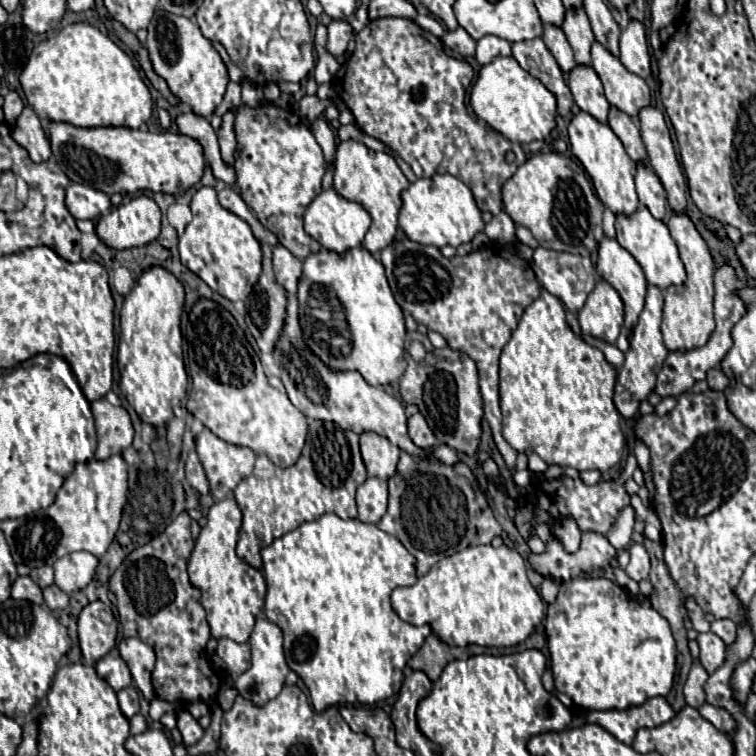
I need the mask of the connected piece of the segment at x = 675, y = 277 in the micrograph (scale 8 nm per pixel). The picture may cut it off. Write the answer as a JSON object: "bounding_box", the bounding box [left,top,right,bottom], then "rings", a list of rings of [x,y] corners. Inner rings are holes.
{"bounding_box":[615,205,685,289],"rings":[[[639,205],[633,215],[615,215],[615,231],[619,245],[625,247],[637,259],[651,285],[667,289],[669,285],[681,285],[685,281],[685,269],[667,225],[659,219],[653,219],[645,205]]]}

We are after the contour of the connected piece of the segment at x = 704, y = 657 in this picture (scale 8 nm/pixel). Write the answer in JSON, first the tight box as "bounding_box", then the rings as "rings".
{"bounding_box":[697,631,727,673],"rings":[[[713,631],[699,633],[697,643],[699,643],[699,659],[701,659],[701,665],[705,667],[705,671],[713,673],[715,669],[719,669],[721,663],[725,661],[725,653],[727,653],[725,643]]]}

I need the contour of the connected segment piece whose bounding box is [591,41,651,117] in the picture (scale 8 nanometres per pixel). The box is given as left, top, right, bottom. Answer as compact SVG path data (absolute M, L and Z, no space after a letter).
M593 41L591 47L591 65L599 73L605 87L605 97L613 107L635 117L641 107L651 103L647 83L639 75L627 71L625 65L597 41Z

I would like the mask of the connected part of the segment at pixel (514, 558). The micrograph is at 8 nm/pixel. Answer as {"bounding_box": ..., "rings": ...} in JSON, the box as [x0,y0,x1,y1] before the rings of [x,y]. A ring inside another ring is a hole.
{"bounding_box":[391,545,545,647],"rings":[[[491,545],[467,547],[461,553],[441,559],[431,567],[427,575],[419,577],[415,585],[397,587],[391,593],[391,605],[401,619],[413,625],[425,625],[425,623],[431,625],[433,633],[443,643],[457,647],[465,647],[471,643],[485,647],[513,647],[517,643],[523,643],[545,617],[543,601],[527,579],[525,559],[507,545],[501,545],[499,549]]]}

